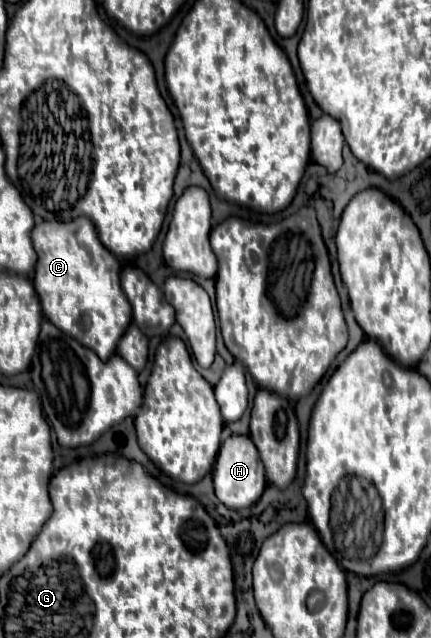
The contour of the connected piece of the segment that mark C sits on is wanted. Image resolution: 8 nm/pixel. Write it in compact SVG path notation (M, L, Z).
M76 218L76 222L38 222L32 228L32 246L38 254L36 270L34 270L34 288L40 296L44 316L56 324L62 332L76 338L80 344L94 350L102 360L108 360L118 346L120 336L132 322L132 306L120 288L120 268L122 262L100 246L96 238L96 228L88 218Z

